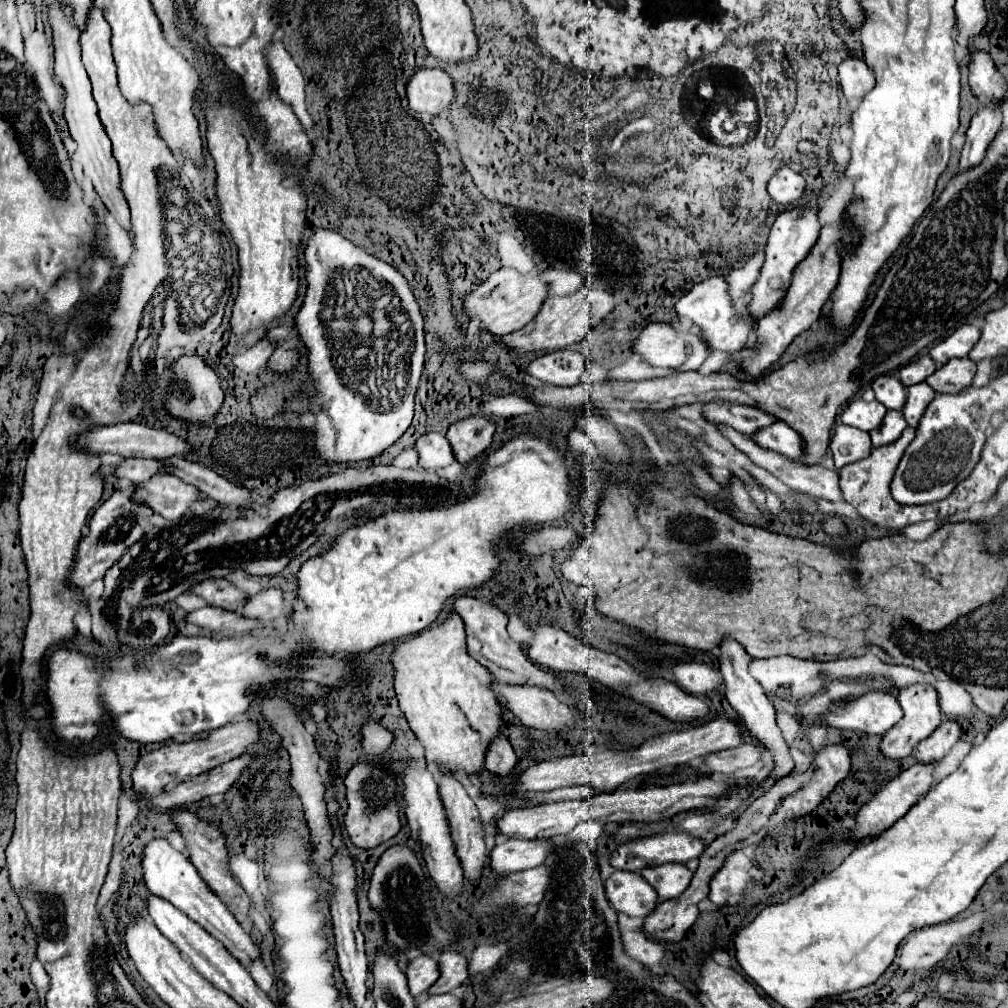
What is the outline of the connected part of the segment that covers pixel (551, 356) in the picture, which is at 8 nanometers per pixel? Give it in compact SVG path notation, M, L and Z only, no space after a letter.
M559 350L537 356L529 362L527 374L553 386L575 386L585 372L585 358L573 350Z

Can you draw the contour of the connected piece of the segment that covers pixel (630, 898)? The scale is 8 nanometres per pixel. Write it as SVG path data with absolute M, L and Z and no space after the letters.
M613 872L605 880L605 896L617 912L639 918L651 914L657 904L657 892L641 880L639 872Z

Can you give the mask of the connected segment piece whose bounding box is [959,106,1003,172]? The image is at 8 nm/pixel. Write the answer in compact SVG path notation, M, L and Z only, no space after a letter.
M983 106L971 118L971 126L967 130L967 140L965 140L965 146L961 152L961 164L959 164L961 172L983 162L987 146L991 144L991 140L995 138L995 134L1001 128L1001 120L1003 120L1001 108L987 108L987 106Z

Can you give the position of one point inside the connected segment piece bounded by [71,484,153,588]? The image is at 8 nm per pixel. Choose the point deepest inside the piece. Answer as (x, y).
(115, 526)

